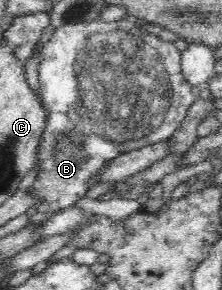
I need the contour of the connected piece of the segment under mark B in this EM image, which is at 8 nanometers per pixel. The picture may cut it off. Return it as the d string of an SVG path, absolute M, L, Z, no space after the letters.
M120 20L118 22L81 22L79 24L69 24L55 28L49 40L42 48L42 59L39 62L39 87L40 95L46 104L48 113L47 124L42 134L42 140L37 150L37 160L40 160L40 174L34 180L31 189L33 195L37 197L35 204L37 212L59 212L61 209L73 207L74 203L82 197L85 197L89 187L98 183L96 174L113 158L122 154L122 150L126 148L129 151L139 150L144 146L155 144L159 141L168 140L168 138L182 125L188 108L195 102L193 96L193 86L185 81L181 70L181 55L173 42L165 41L161 37L152 33L147 33L140 29L137 24Z

